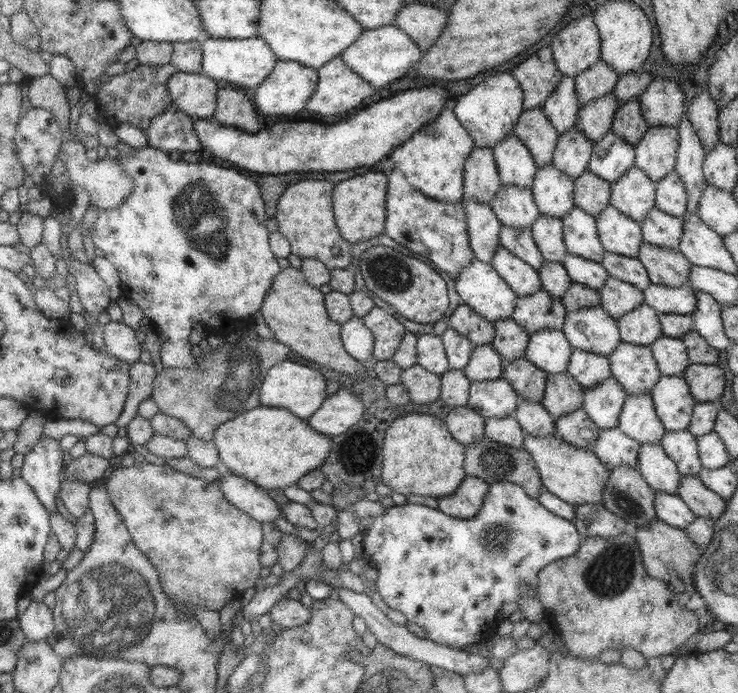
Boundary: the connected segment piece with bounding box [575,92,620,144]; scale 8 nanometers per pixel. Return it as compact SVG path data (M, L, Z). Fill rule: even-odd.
M613 92L602 95L580 107L575 124L595 144L604 138L612 128L618 107L620 107L620 103Z

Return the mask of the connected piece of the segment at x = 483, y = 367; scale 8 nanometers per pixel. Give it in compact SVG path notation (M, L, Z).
M491 344L476 345L463 371L471 382L496 380L503 376L505 363Z

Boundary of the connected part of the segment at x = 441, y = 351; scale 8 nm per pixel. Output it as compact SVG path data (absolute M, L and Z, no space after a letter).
M426 331L417 338L418 365L434 374L444 374L449 369L449 360L441 335Z

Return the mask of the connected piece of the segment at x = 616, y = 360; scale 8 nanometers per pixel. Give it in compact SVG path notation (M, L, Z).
M620 341L608 356L611 372L628 395L651 393L652 387L662 377L649 346Z

